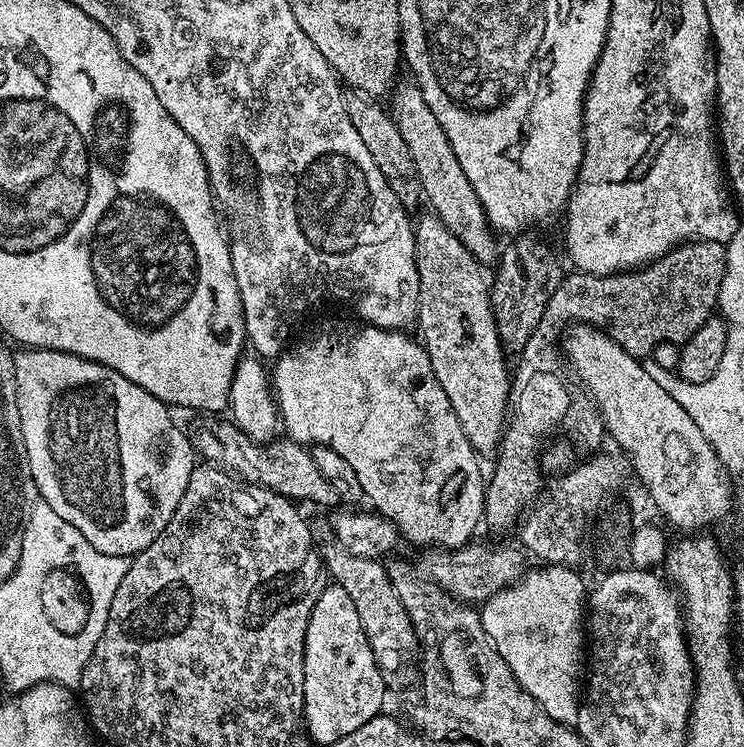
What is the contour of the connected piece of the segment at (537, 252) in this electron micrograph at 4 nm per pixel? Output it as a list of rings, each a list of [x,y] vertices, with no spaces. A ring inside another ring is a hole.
[[[519,235],[513,239],[514,244],[501,249],[496,264],[498,270],[489,287],[489,300],[501,341],[514,348],[521,348],[530,338],[542,319],[550,296],[564,277],[564,269],[547,244],[532,235]]]

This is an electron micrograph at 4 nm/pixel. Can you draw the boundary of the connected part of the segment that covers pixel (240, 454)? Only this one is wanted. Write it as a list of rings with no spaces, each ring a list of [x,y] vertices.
[[[212,414],[193,416],[196,417],[192,420],[192,428],[190,427],[192,447],[207,463],[223,468],[225,472],[231,472],[245,484],[259,484],[281,492],[296,502],[332,496],[331,486],[322,478],[311,451],[305,445],[287,438],[276,438],[257,446],[252,437],[237,428],[231,419],[217,418]]]

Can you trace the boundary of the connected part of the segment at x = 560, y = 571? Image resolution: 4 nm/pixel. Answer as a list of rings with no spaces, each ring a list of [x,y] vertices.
[[[563,564],[536,567],[540,568],[526,573],[520,581],[509,583],[479,609],[482,630],[486,630],[497,654],[506,662],[524,692],[534,698],[536,705],[557,724],[572,726],[576,723],[582,699],[580,655],[586,652],[586,588],[584,592],[584,580],[575,568],[566,568]]]

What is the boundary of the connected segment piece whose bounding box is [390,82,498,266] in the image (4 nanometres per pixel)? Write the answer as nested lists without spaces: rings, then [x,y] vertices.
[[[400,82],[395,85],[390,96],[391,100],[390,115],[402,134],[402,142],[406,142],[406,150],[410,150],[410,158],[414,160],[414,170],[420,179],[423,199],[426,204],[433,208],[429,209],[434,213],[436,219],[443,222],[458,237],[462,246],[466,246],[466,250],[470,250],[470,254],[473,258],[479,260],[481,265],[488,266],[490,262],[492,264],[498,256],[498,245],[496,246],[495,240],[497,237],[489,225],[482,202],[474,194],[474,186],[470,186],[470,178],[466,178],[458,158],[454,158],[454,150],[450,150],[450,142],[446,138],[442,126],[438,126],[438,118],[434,118],[434,114],[430,114],[430,106],[426,106],[426,102],[422,98],[422,90],[416,87],[415,83],[403,84],[403,82]]]

